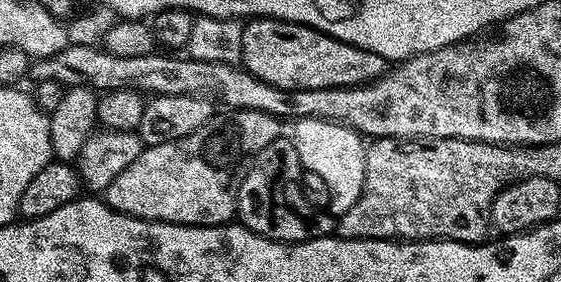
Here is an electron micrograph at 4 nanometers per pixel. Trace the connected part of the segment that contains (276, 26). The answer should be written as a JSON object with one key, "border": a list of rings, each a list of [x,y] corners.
{"border":[[[269,16],[253,18],[245,24],[241,64],[252,76],[271,86],[279,86],[279,90],[353,88],[356,84],[369,84],[372,80],[378,80],[387,71],[385,59],[379,54],[371,54],[371,50],[356,48],[354,44],[336,40],[314,28],[292,24],[286,20],[273,20]]]}

